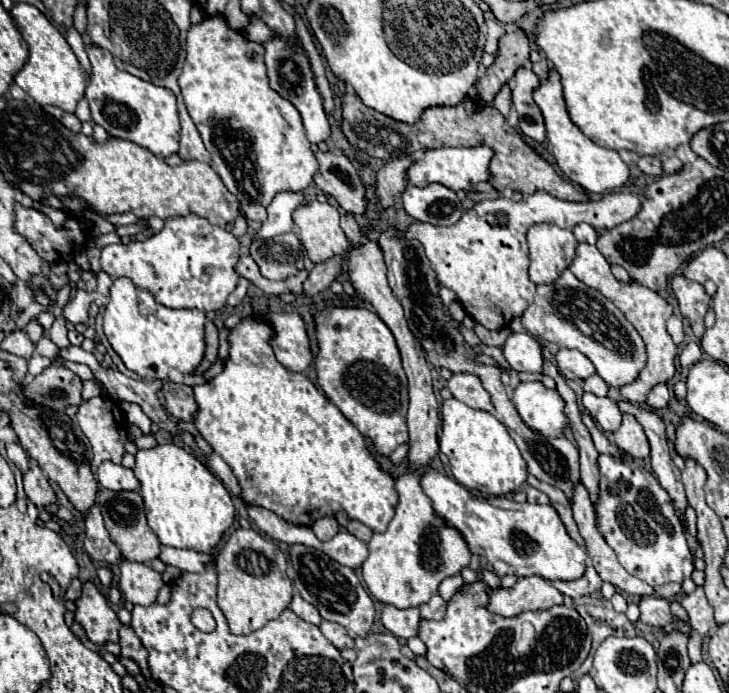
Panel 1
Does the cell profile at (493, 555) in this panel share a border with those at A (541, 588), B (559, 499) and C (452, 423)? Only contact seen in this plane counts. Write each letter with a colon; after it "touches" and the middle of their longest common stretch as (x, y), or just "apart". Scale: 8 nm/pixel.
A: touches (538, 576)
B: touches (565, 527)
C: touches (473, 490)

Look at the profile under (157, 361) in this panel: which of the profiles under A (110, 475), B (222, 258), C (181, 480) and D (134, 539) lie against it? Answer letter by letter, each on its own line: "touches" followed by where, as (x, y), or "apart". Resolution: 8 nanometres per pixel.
A: apart
B: touches (155, 300)
C: apart
D: apart

